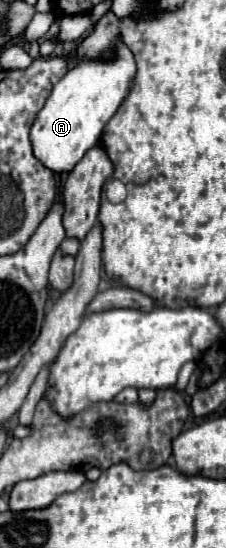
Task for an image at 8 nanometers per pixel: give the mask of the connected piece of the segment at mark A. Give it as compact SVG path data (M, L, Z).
M117 41L113 59L85 59L69 69L67 75L53 87L47 103L33 123L31 141L37 159L45 161L45 165L49 165L55 173L71 171L77 161L81 161L81 157L99 143L103 127L129 95L135 73L137 67L133 53L121 41Z

